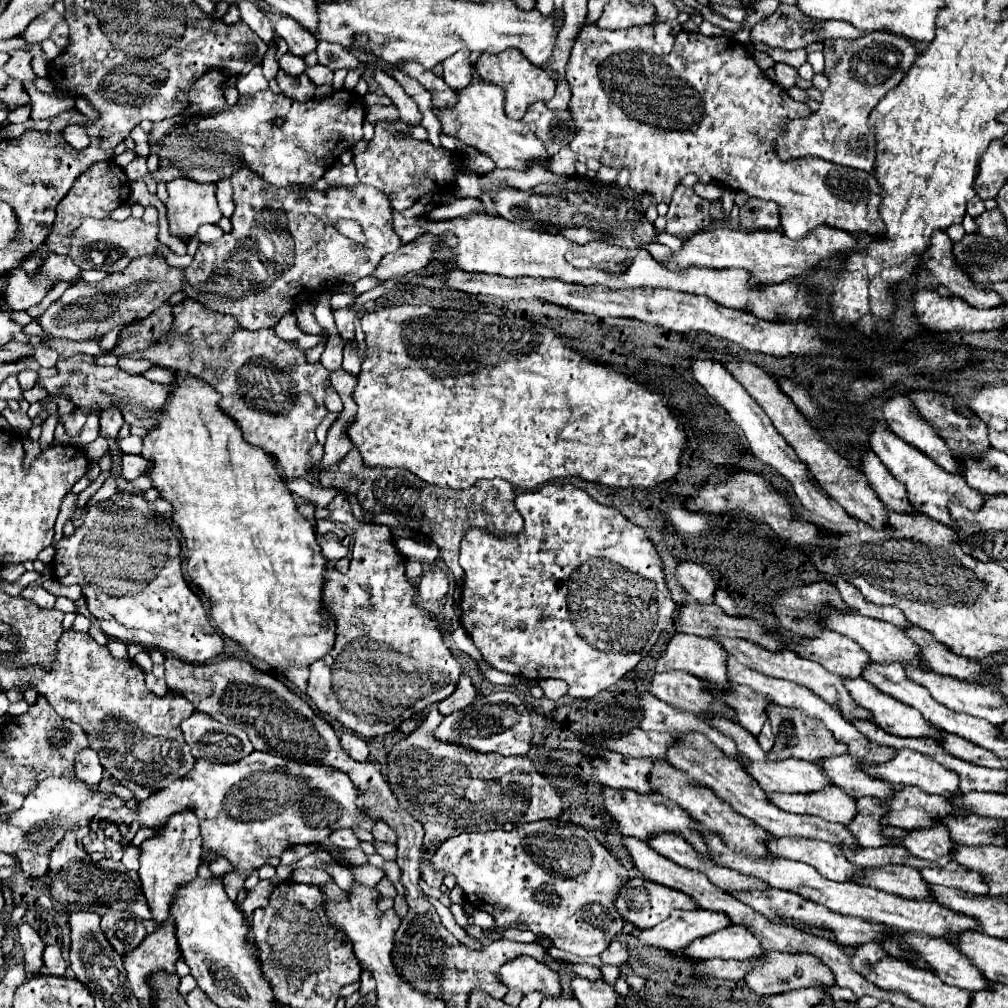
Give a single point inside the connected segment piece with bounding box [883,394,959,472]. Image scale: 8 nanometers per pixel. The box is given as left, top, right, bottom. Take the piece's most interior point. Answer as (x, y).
(898, 411)

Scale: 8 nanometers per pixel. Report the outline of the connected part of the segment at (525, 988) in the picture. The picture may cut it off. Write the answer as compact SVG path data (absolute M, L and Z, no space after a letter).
M517 956L515 960L509 960L507 964L503 964L499 968L499 980L503 980L503 984L509 990L515 990L521 994L539 990L547 998L561 996L559 976L531 956Z

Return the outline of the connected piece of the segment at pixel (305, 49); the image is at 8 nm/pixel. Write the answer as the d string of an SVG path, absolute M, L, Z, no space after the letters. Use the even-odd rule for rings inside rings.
M281 16L275 24L275 30L279 36L285 38L285 42L289 44L289 52L293 52L295 56L305 56L317 46L315 36L297 20L291 20L291 16Z

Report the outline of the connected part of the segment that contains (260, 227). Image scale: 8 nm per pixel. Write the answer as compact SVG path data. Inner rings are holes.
M239 168L239 172L235 172L235 176L231 176L231 184L233 186L233 200L235 200L235 212L231 216L232 229L229 233L225 234L225 238L219 240L219 244L201 244L199 248L199 260L193 260L187 268L185 268L185 276L187 276L187 286L183 288L187 292L189 298L205 304L207 308L211 310L217 310L217 312L227 312L231 316L235 316L235 320L239 320L239 324L245 328L245 330L261 330L261 328L273 328L281 316L287 312L287 300L299 304L306 298L311 297L311 292L320 294L325 292L329 286L333 284L339 284L339 282L345 282L345 284L355 284L359 278L363 276L369 276L375 272L375 268L379 266L381 258L389 252L395 252L399 246L401 246L401 240L399 236L395 234L393 230L393 208L391 208L391 202L387 200L387 196L383 196L383 192L377 190L377 188L371 188L371 186L363 186L363 184L357 184L357 186L331 186L327 190L293 190L293 188L275 188L271 184L267 184L263 178L255 176L255 172L247 170L247 168ZM339 218L351 218L355 222L359 222L363 234L365 234L365 242L363 244L357 244L353 240L349 240L347 236L343 236L337 228L335 228L335 222Z

